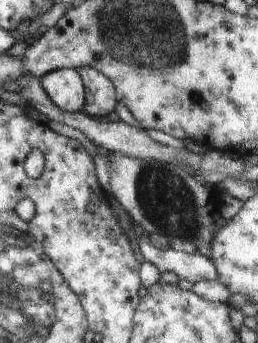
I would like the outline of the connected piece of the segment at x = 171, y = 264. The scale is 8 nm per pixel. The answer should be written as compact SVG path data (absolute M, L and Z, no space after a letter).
M137 231L139 251L141 251L143 259L153 263L159 271L174 271L179 279L187 279L191 283L197 283L203 279L218 279L216 267L207 256L187 254L175 251L171 247L169 249L157 249L151 245L146 233Z

